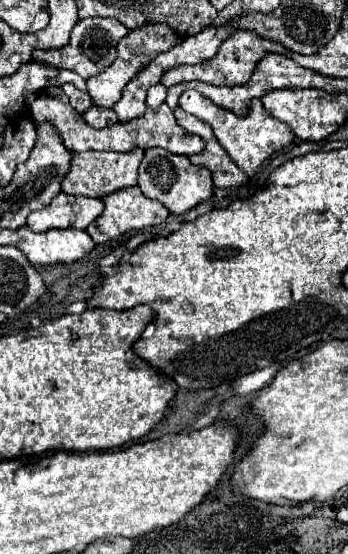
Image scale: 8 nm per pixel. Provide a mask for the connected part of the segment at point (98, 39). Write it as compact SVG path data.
M90 17L90 19L82 19L76 23L70 43L62 49L54 49L54 51L42 51L36 49L34 51L34 59L40 59L48 65L54 65L58 69L68 69L78 73L84 79L90 79L98 73L102 73L106 67L110 67L110 63L114 63L116 59L116 45L120 43L120 39L128 33L128 29L118 21L118 19L100 19L100 17Z

